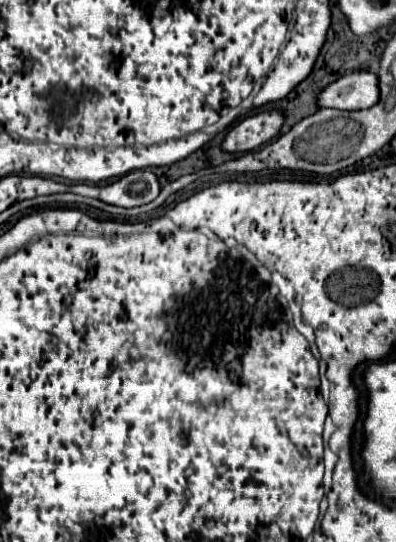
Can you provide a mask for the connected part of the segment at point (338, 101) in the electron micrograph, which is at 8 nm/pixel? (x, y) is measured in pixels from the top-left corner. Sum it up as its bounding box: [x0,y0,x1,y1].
[317,71,379,111]

